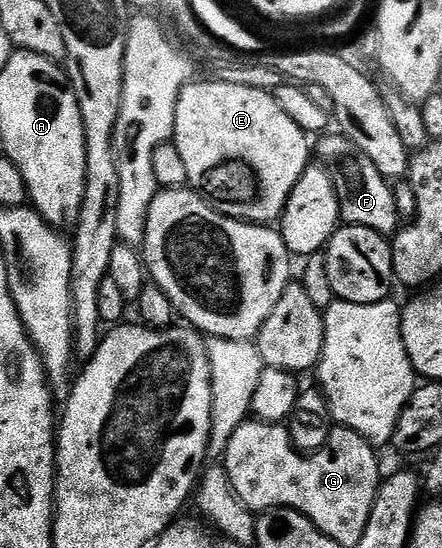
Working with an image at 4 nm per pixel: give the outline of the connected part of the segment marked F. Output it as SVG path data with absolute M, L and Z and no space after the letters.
M325 133L318 139L321 140L315 143L315 155L321 158L318 159L320 166L328 171L333 182L341 206L341 223L375 229L380 235L392 236L398 230L399 218L390 180L385 179L379 169L375 169L375 161L371 161L371 157L367 157L367 153L360 151L345 135Z

